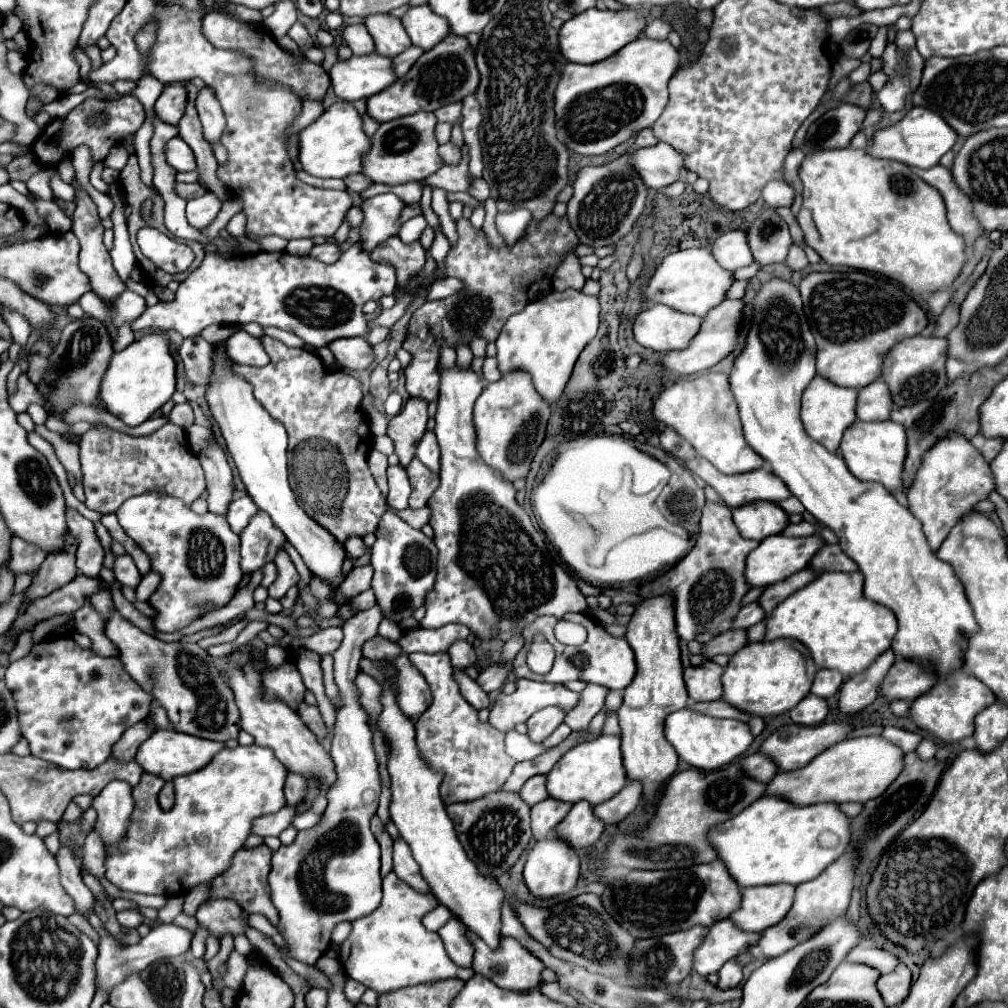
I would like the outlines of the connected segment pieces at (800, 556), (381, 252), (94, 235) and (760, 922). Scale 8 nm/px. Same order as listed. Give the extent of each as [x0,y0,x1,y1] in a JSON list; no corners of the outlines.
[[745,533,823,587],[371,237,425,289],[71,189,125,299],[729,885,795,931]]

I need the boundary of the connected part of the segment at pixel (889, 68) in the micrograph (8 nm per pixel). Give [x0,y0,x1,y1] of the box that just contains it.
[877,43,925,111]

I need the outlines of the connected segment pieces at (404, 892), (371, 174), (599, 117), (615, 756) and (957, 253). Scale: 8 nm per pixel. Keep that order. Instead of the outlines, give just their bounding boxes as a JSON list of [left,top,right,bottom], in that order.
[[339,871,473,993],[363,111,443,185],[555,37,679,155],[547,735,627,805],[797,147,967,295]]

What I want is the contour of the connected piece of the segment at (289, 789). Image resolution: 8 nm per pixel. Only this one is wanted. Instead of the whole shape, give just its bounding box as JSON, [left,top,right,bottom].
[285,773,307,807]

